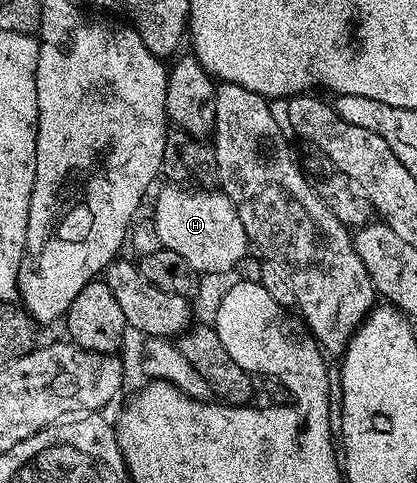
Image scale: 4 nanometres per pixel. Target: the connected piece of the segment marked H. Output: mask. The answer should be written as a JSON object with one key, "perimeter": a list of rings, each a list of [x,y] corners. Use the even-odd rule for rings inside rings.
{"perimeter":[[[191,188],[160,190],[153,218],[157,238],[164,239],[175,251],[183,253],[195,272],[227,272],[230,268],[232,271],[249,252],[247,231],[237,214],[235,203],[221,190]]]}

